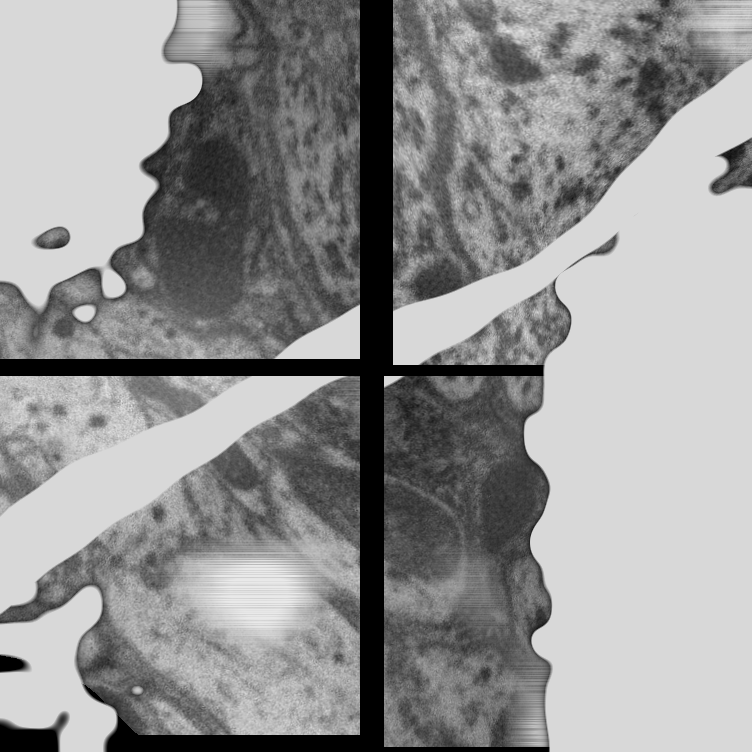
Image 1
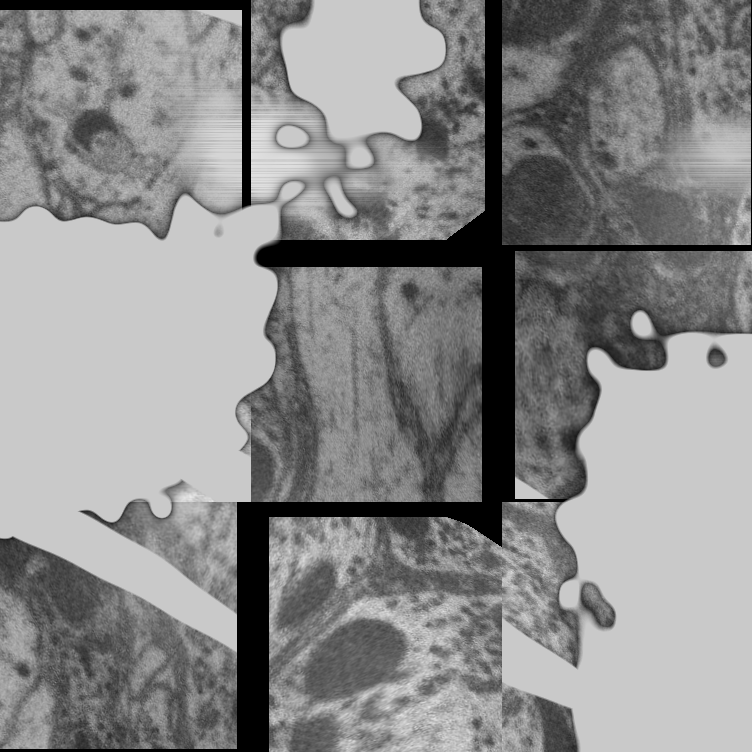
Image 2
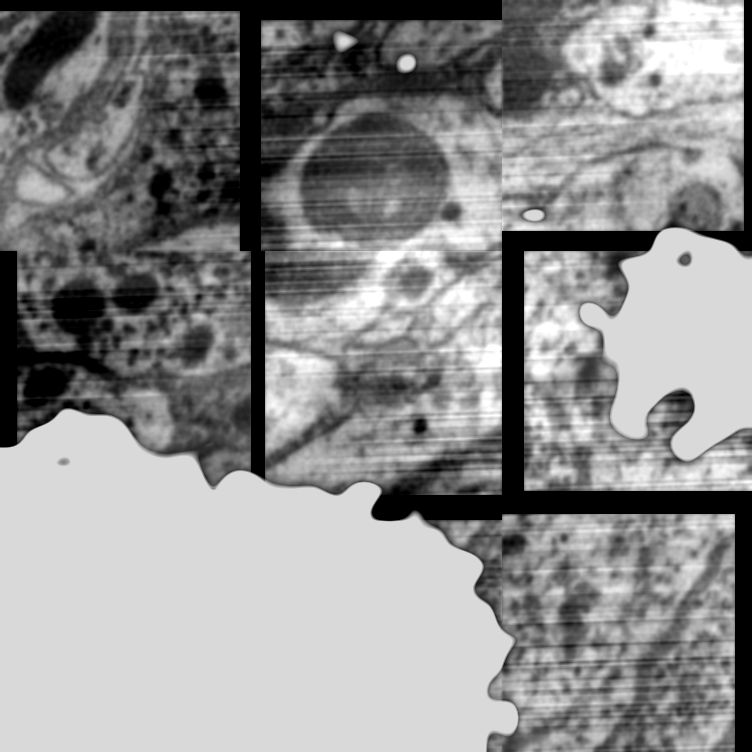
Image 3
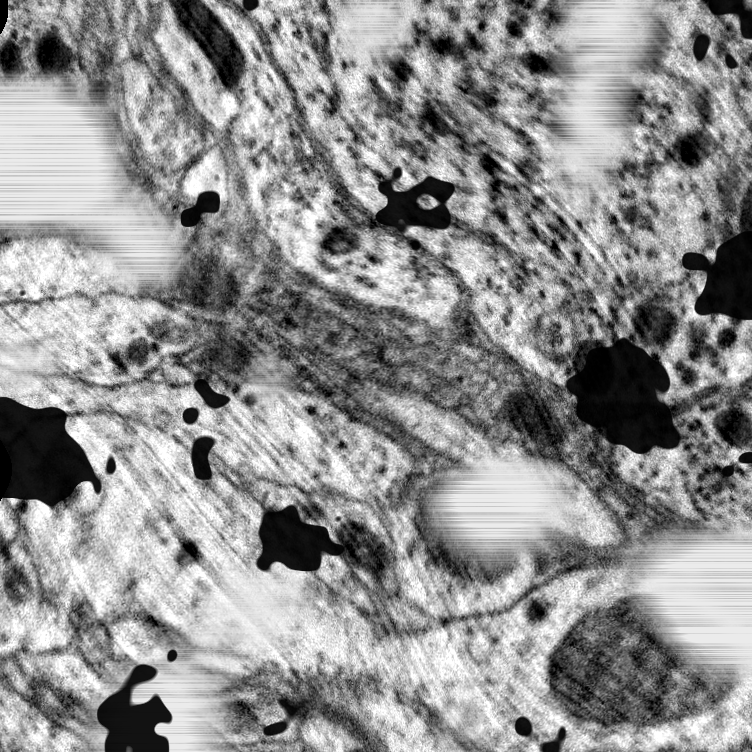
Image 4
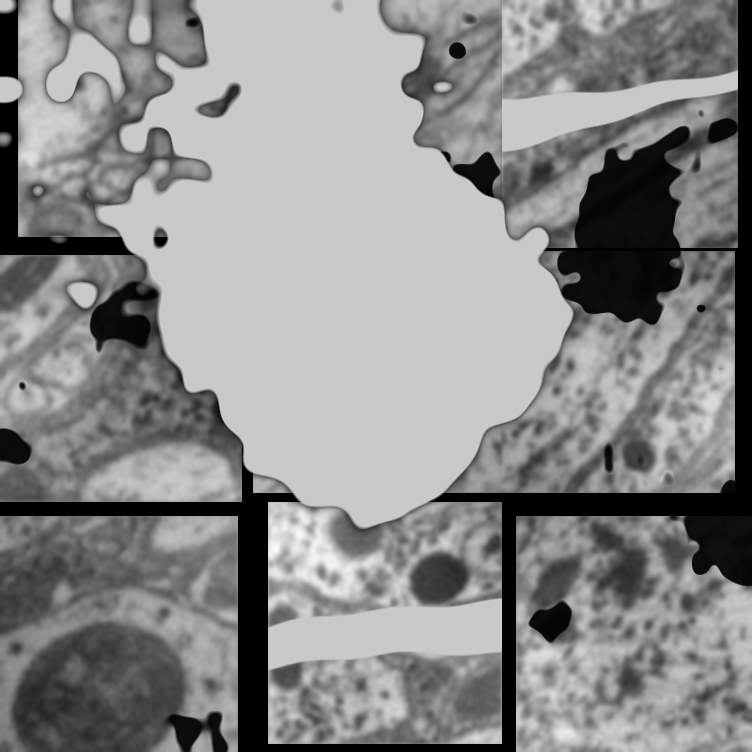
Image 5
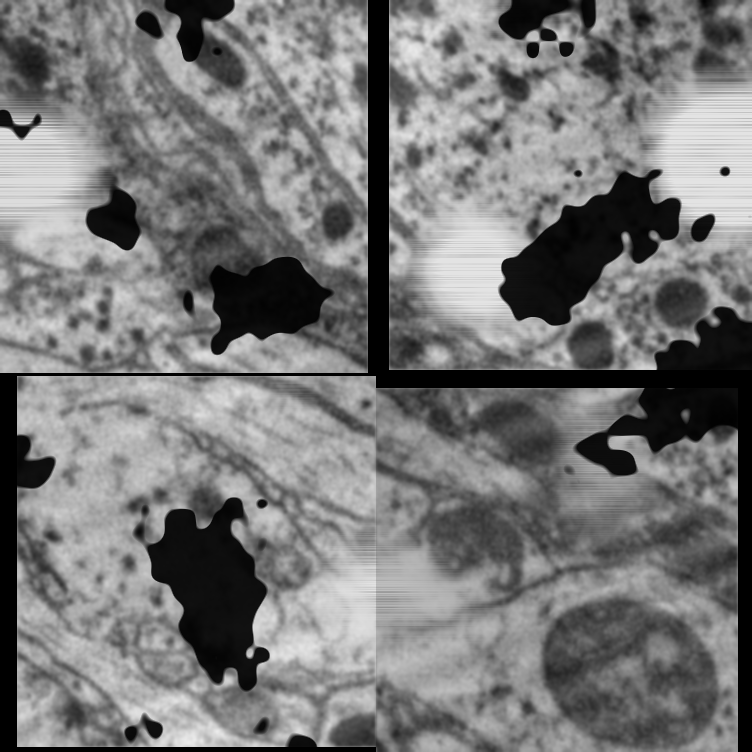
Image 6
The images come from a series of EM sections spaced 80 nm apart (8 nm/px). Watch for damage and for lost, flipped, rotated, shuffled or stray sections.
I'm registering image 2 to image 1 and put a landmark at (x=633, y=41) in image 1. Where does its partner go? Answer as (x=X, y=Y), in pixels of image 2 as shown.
(x=444, y=174)

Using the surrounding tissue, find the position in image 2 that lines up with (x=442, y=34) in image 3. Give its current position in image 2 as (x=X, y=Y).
(x=630, y=118)

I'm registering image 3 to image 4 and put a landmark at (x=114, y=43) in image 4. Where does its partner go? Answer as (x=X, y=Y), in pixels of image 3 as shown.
(x=143, y=64)

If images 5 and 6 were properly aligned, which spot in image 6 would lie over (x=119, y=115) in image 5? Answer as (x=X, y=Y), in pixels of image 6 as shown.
(x=167, y=608)

